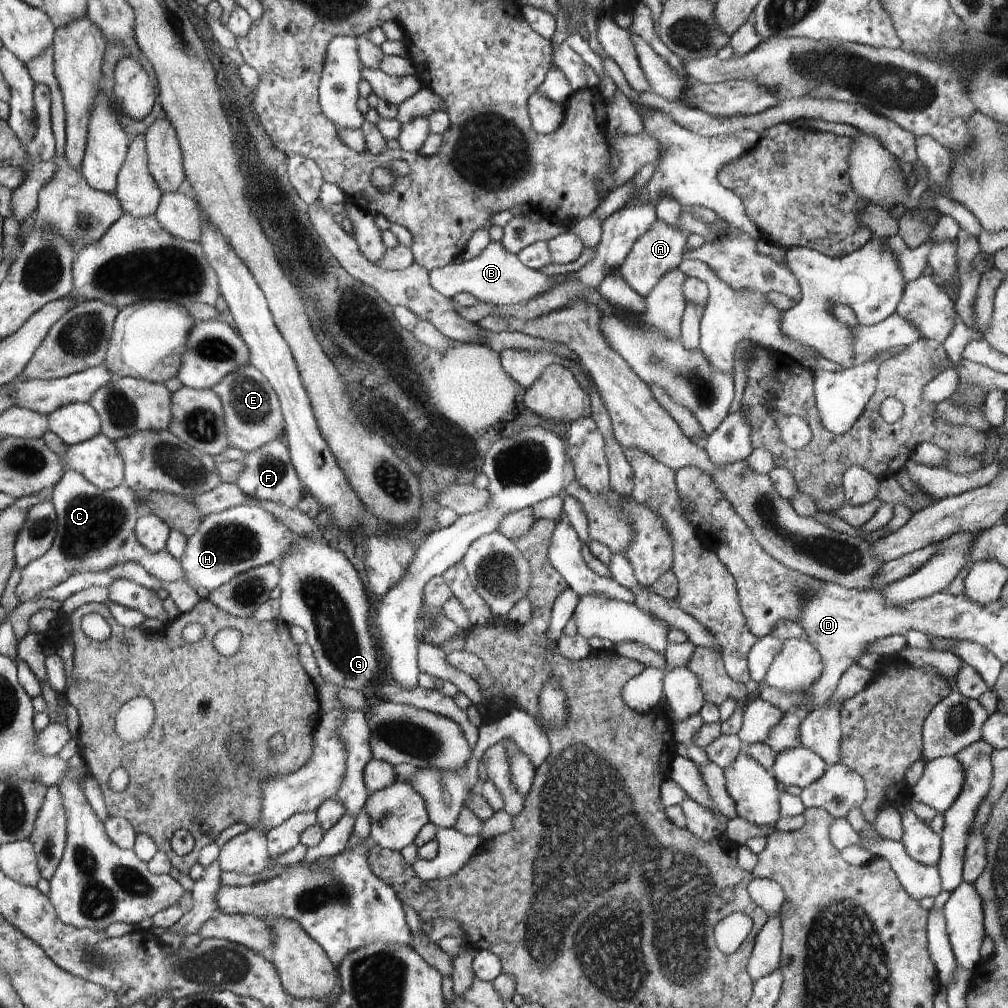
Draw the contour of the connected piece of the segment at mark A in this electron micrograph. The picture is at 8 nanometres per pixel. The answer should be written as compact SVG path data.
M686 210L680 211L680 218L678 218L678 224L676 224L676 226L668 226L668 224L664 224L662 220L656 218L654 224L652 224L652 228L650 228L646 234L642 234L642 236L638 238L638 242L632 246L628 258L624 260L624 264L622 264L622 268L619 270L620 276L624 278L624 282L626 282L636 294L639 294L642 298L650 296L650 290L658 284L658 280L660 280L666 272L676 270L676 268L680 266L683 259L682 253L685 248L685 243L692 233L703 236L703 238L705 237L706 244L721 239L720 235L716 233L711 234L708 225L702 222L700 216L696 216L696 214L692 214L692 212L686 212Z

